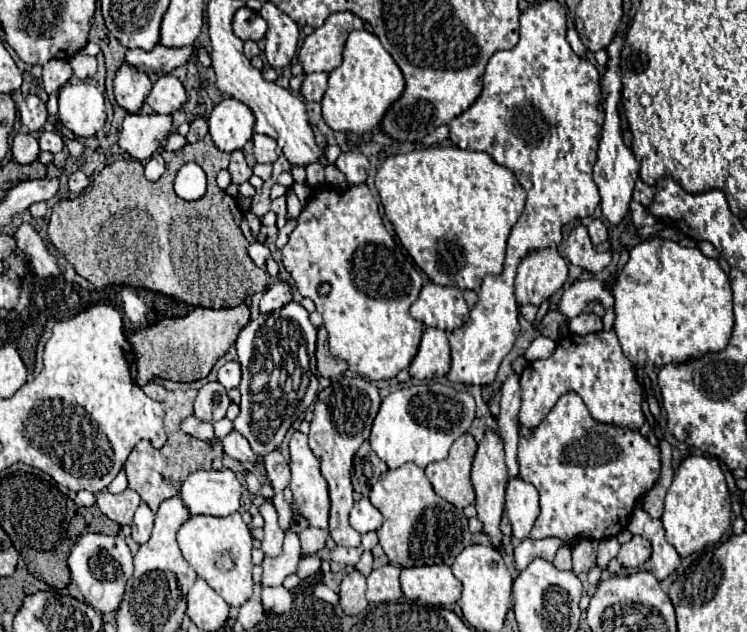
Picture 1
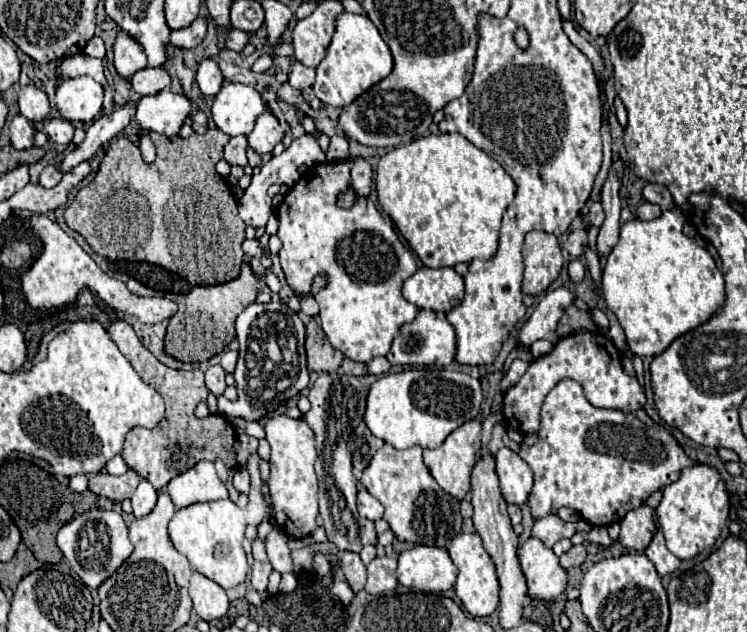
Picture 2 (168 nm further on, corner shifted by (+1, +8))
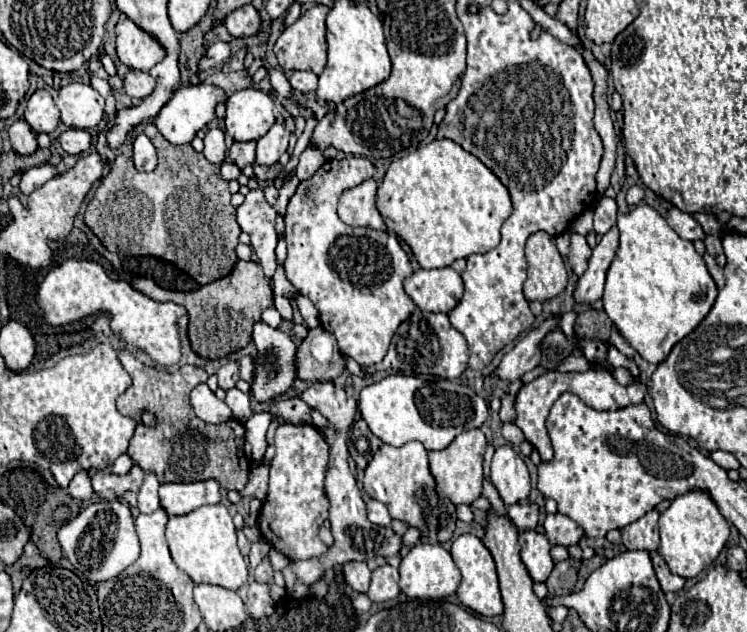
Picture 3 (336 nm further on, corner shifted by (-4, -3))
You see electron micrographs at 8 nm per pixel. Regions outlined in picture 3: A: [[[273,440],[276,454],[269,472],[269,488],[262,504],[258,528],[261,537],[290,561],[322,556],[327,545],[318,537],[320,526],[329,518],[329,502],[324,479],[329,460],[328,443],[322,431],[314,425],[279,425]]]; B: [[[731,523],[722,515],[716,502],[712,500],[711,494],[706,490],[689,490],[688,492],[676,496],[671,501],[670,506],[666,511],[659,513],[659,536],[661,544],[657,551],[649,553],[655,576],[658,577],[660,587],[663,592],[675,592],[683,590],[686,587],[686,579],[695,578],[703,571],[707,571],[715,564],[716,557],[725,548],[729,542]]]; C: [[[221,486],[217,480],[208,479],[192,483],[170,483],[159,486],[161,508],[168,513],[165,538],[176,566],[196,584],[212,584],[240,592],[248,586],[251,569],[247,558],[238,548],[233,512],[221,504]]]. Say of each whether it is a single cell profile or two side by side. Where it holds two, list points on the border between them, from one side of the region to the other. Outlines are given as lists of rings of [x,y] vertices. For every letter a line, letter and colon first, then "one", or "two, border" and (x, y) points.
A: one
B: two, border (657, 550), (672, 571), (687, 578)
C: two, border (219, 503), (204, 504), (187, 513), (169, 517)

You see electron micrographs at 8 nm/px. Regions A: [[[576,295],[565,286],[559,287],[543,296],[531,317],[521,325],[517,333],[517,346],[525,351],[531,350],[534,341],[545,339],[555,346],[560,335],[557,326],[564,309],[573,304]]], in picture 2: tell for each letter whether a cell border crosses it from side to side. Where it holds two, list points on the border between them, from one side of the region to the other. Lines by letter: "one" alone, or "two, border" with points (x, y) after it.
A: one

